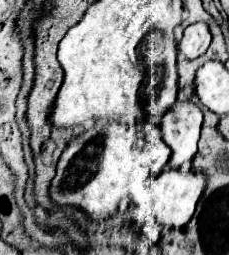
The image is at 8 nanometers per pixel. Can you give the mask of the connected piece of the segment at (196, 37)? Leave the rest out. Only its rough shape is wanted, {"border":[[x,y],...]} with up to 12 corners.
{"border":[[207,23],[185,27],[177,51],[201,57],[211,43]]}

